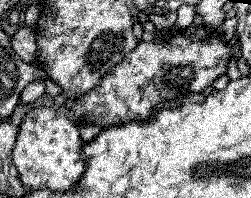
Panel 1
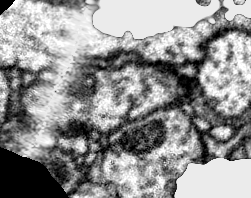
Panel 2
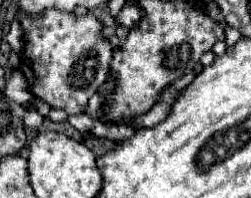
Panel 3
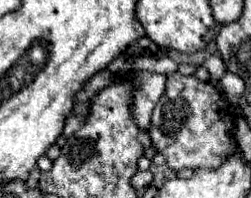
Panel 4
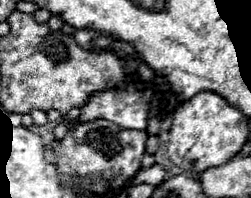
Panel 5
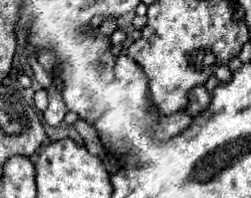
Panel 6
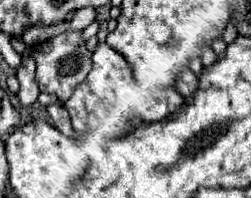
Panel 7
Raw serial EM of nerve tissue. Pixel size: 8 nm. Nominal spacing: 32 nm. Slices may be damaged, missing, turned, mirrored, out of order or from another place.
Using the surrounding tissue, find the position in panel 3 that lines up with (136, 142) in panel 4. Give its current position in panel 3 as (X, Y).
(123, 55)

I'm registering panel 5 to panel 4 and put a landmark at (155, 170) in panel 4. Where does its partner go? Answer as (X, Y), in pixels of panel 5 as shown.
(46, 128)

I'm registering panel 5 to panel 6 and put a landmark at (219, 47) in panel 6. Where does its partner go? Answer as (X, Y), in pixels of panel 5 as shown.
(36, 34)

